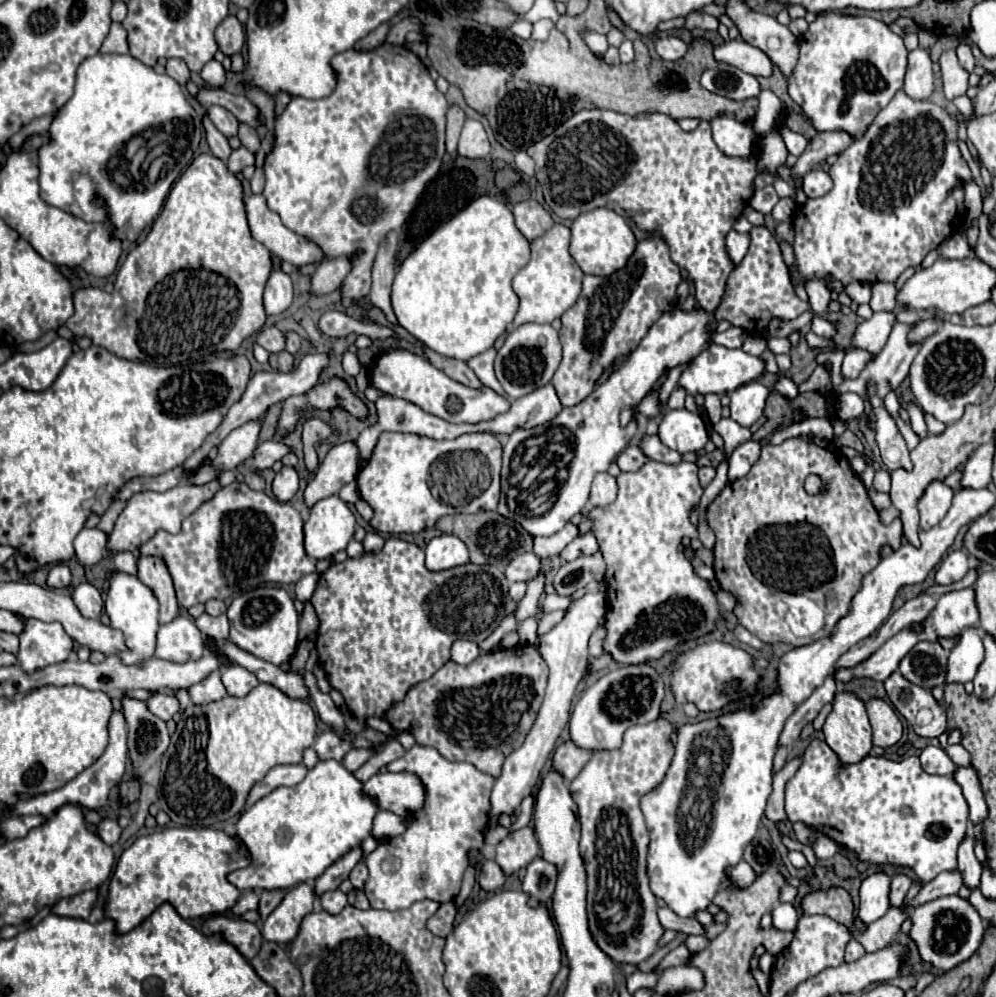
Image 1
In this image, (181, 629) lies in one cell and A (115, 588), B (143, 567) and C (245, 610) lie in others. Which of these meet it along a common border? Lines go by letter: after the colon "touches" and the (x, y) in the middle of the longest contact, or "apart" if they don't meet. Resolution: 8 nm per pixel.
A: touches (155, 640)
B: touches (170, 620)
C: apart

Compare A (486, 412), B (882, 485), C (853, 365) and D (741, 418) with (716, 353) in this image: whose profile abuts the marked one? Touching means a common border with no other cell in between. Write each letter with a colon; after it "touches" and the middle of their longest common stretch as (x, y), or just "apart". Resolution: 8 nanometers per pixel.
A: apart
B: apart
C: apart
D: touches (742, 384)

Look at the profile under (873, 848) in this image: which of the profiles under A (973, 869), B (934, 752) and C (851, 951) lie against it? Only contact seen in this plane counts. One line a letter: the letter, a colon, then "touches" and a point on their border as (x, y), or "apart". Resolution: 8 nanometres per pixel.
A: touches (958, 846)
B: touches (931, 773)
C: apart

